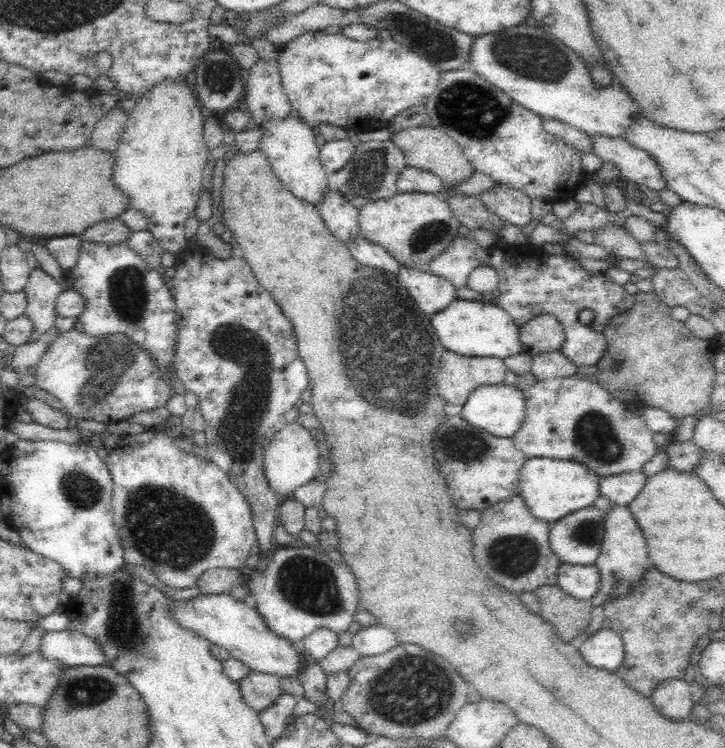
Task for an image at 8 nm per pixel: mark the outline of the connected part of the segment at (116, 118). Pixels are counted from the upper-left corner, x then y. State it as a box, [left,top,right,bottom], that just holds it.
[89,106,128,153]

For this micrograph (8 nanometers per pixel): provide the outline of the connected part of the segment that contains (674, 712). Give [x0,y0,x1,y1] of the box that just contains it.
[649,678,695,721]

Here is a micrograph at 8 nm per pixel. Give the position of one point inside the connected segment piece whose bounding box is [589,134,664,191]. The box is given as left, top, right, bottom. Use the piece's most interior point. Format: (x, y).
(634, 164)

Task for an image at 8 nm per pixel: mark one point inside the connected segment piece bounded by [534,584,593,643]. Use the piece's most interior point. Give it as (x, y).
(569, 616)

